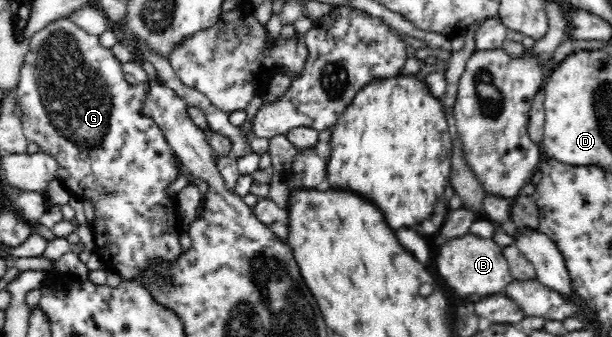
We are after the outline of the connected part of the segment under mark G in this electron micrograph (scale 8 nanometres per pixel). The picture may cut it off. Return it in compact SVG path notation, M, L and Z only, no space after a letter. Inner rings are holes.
M70 18L54 20L41 29L41 31L37 32L29 41L29 52L23 60L18 90L16 91L18 93L18 101L20 101L21 106L25 109L25 117L20 119L25 137L29 142L39 145L41 152L52 155L58 161L61 167L58 171L59 179L71 190L71 195L80 197L83 200L91 200L95 203L96 217L95 221L90 224L95 237L95 254L101 258L107 269L113 270L125 280L135 280L141 276L151 276L157 278L157 281L155 281L157 286L166 286L167 280L169 280L169 284L173 284L170 283L172 279L166 277L164 271L160 271L160 265L171 265L184 253L180 244L182 231L179 225L181 223L181 215L179 215L177 199L175 196L167 193L167 185L175 181L177 170L175 170L175 160L173 160L173 154L171 154L172 148L168 144L165 134L154 123L151 117L144 115L144 101L149 91L149 84L147 82L130 84L124 76L121 62L116 59L111 48L107 49L107 47L103 47L97 36L83 31L81 26L75 25Z

